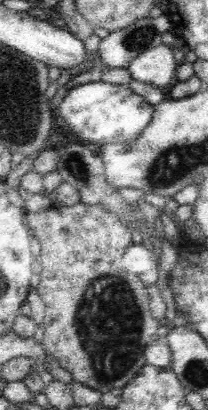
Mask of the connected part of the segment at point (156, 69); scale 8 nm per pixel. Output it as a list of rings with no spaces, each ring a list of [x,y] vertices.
[[[158,44],[142,52],[129,64],[127,70],[139,82],[151,84],[163,92],[171,88],[178,64],[171,45]]]

